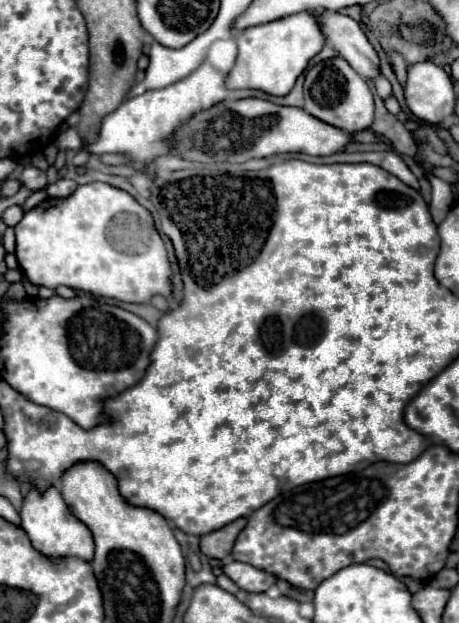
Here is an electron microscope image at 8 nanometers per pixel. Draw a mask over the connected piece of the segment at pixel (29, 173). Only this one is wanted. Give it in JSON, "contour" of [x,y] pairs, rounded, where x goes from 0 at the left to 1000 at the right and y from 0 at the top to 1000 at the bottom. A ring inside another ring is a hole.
{"contour":[[[59,266],[59,270],[46,276],[41,292],[46,292],[46,299],[54,299],[54,302],[63,302],[63,305],[89,305],[89,302],[102,299],[102,279],[89,276],[89,273],[76,270],[76,266]]]}

